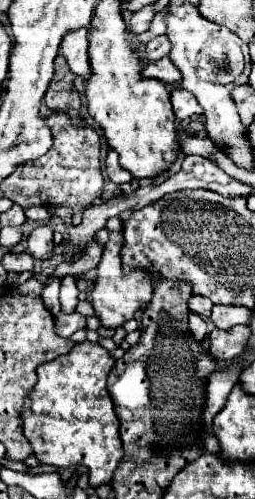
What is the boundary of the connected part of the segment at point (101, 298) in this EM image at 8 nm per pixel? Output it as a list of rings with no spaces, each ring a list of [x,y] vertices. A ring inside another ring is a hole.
[[[112,232],[110,240],[104,246],[100,264],[96,266],[98,270],[98,278],[94,282],[94,288],[90,292],[90,302],[96,310],[96,316],[100,318],[102,326],[106,328],[118,328],[122,326],[124,320],[134,318],[134,314],[150,302],[152,298],[152,278],[148,276],[148,272],[144,272],[142,268],[134,268],[132,272],[124,272],[122,268],[122,260],[120,260],[120,248],[124,244],[124,234],[122,232]]]

